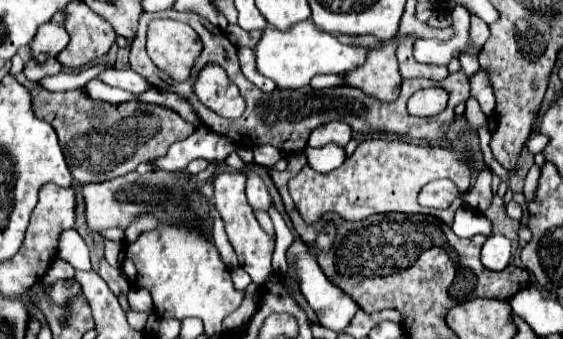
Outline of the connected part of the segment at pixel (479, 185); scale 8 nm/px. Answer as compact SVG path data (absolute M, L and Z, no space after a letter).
M481 169L477 171L477 179L475 185L471 187L471 191L467 193L467 207L475 209L475 211L483 211L489 207L491 203L491 171L489 169Z

